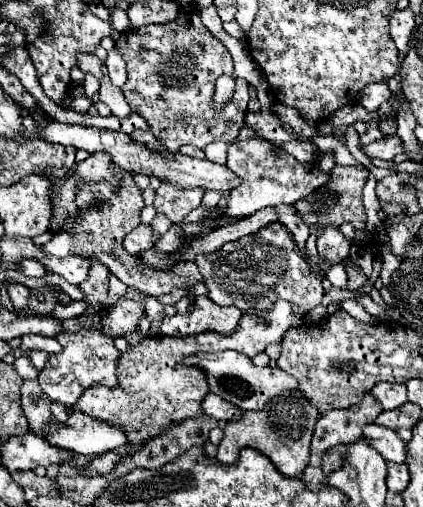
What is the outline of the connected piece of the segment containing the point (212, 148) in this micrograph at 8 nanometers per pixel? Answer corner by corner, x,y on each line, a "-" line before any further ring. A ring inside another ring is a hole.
213,142
205,148
205,156
213,163
225,164
227,161
228,148
229,144
227,143

